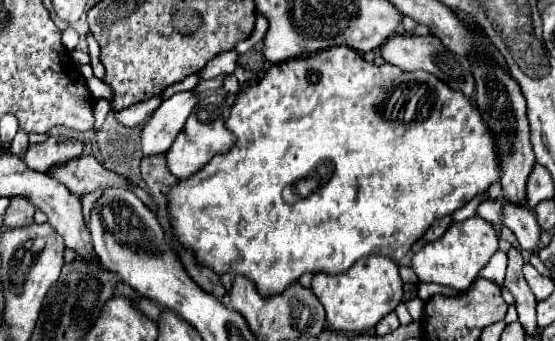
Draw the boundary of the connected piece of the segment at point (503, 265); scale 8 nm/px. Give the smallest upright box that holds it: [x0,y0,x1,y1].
[476,249,507,286]

